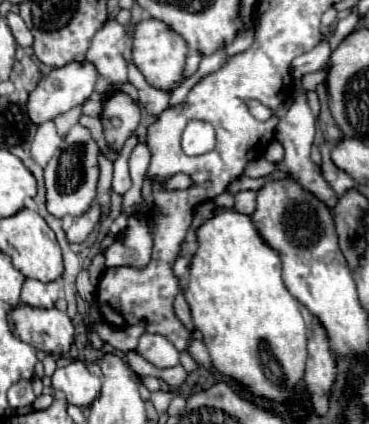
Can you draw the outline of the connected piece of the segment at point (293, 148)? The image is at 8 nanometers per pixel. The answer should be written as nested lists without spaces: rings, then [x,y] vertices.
[[[296,83],[296,91],[294,91],[294,101],[288,109],[288,113],[280,119],[278,127],[276,127],[276,137],[280,139],[280,143],[284,145],[286,149],[286,155],[284,159],[278,163],[278,169],[284,169],[290,173],[292,179],[300,181],[304,185],[304,189],[308,189],[310,193],[314,193],[318,199],[322,199],[328,207],[334,207],[336,203],[336,195],[334,191],[330,189],[330,185],[324,181],[322,177],[322,171],[316,163],[312,163],[310,159],[310,149],[312,149],[312,143],[314,143],[314,131],[316,131],[316,117],[314,113],[310,111],[310,107],[306,105],[306,97],[304,97],[304,89],[300,87],[300,83]]]

